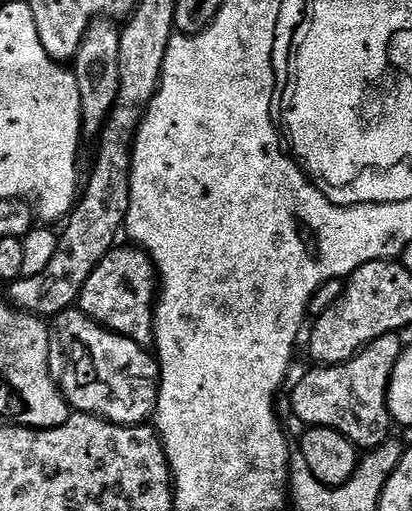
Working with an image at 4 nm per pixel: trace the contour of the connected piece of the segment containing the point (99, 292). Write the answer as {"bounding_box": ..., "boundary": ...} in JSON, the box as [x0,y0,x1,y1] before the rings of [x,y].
{"bounding_box":[79,246,159,349],"boundary":[[[114,246],[109,253],[91,270],[91,278],[81,291],[79,308],[102,328],[109,329],[127,339],[134,340],[141,347],[152,349],[153,313],[159,296],[159,273],[144,248]]]}

